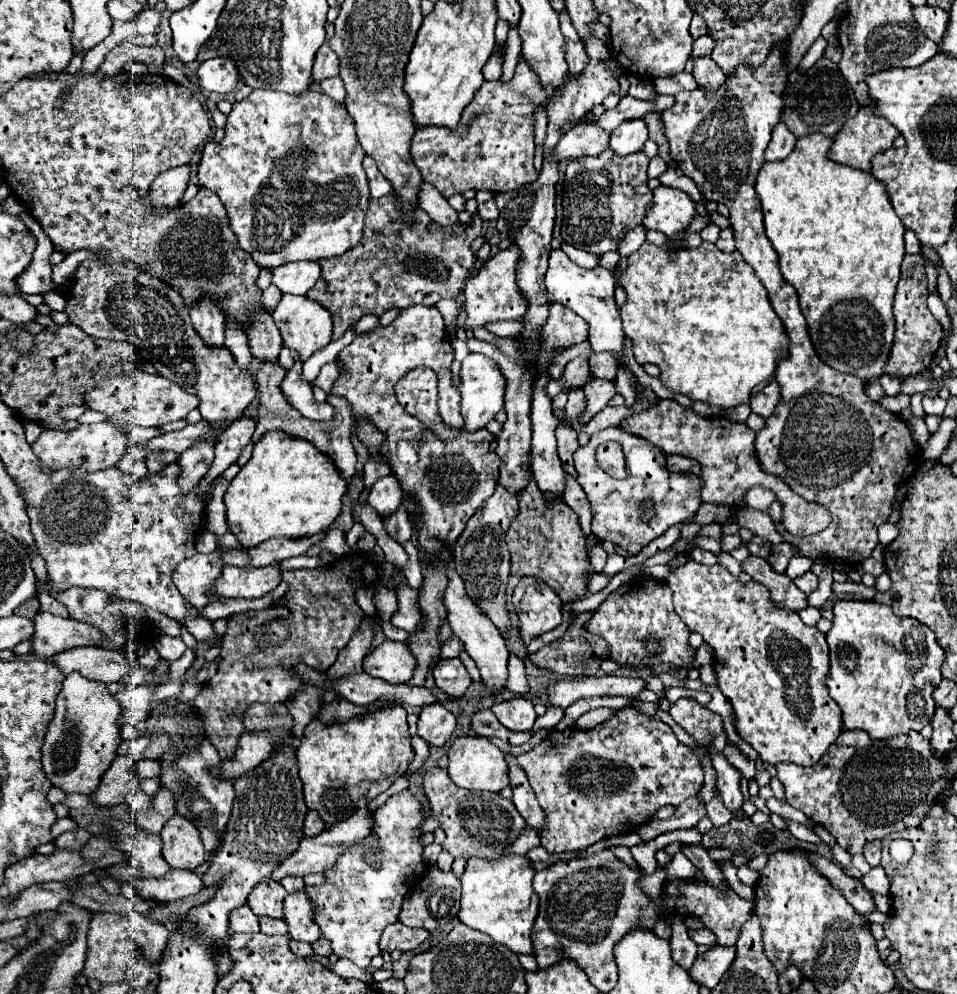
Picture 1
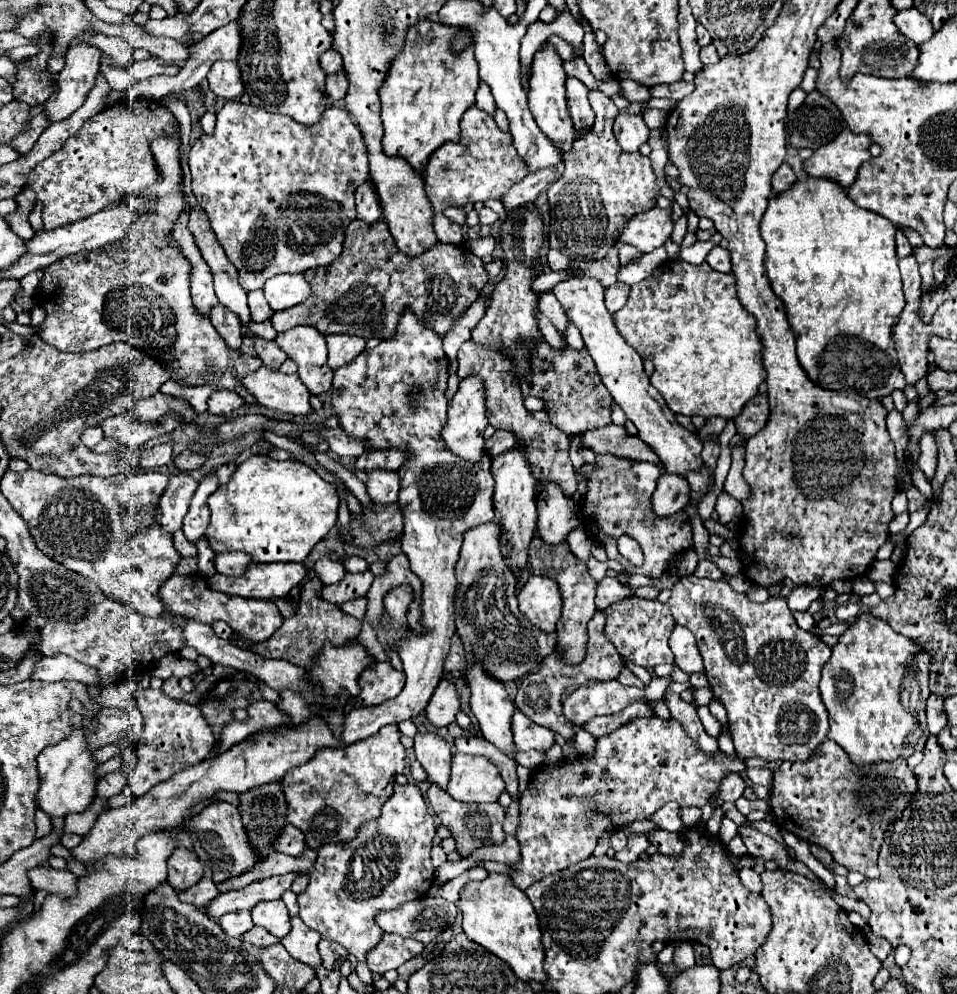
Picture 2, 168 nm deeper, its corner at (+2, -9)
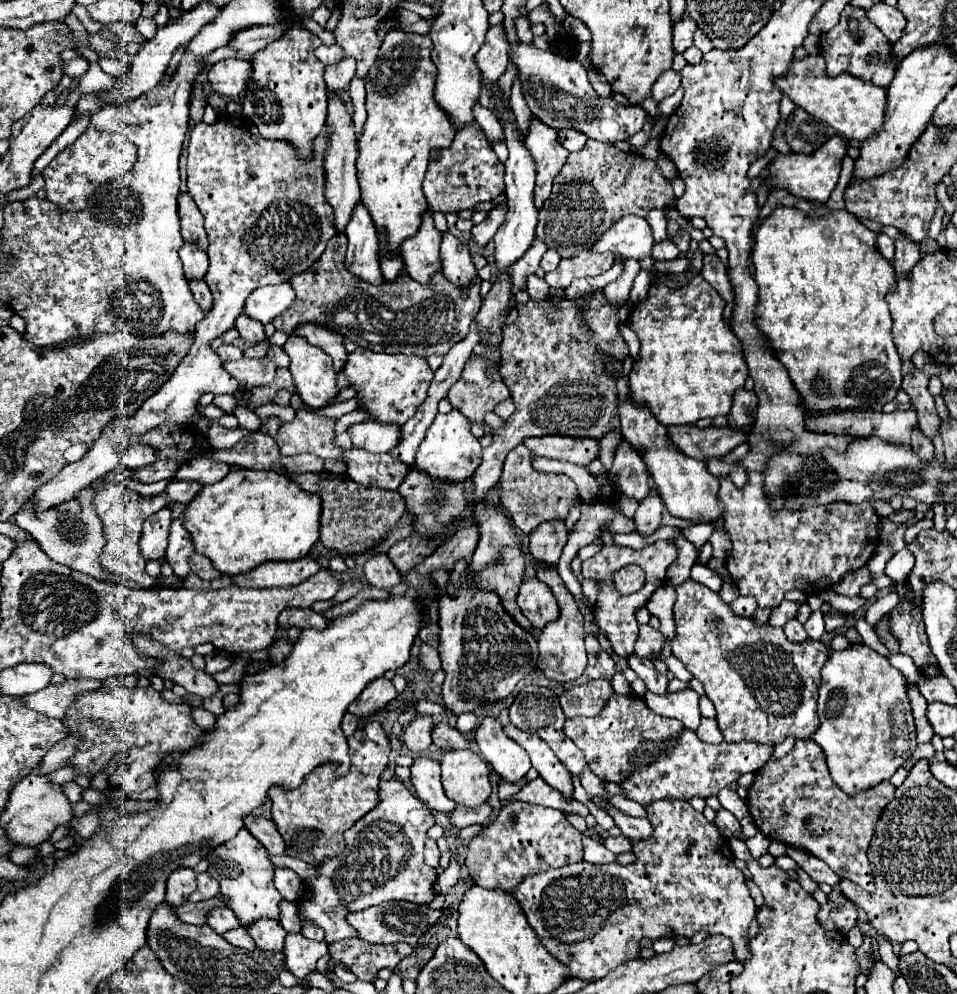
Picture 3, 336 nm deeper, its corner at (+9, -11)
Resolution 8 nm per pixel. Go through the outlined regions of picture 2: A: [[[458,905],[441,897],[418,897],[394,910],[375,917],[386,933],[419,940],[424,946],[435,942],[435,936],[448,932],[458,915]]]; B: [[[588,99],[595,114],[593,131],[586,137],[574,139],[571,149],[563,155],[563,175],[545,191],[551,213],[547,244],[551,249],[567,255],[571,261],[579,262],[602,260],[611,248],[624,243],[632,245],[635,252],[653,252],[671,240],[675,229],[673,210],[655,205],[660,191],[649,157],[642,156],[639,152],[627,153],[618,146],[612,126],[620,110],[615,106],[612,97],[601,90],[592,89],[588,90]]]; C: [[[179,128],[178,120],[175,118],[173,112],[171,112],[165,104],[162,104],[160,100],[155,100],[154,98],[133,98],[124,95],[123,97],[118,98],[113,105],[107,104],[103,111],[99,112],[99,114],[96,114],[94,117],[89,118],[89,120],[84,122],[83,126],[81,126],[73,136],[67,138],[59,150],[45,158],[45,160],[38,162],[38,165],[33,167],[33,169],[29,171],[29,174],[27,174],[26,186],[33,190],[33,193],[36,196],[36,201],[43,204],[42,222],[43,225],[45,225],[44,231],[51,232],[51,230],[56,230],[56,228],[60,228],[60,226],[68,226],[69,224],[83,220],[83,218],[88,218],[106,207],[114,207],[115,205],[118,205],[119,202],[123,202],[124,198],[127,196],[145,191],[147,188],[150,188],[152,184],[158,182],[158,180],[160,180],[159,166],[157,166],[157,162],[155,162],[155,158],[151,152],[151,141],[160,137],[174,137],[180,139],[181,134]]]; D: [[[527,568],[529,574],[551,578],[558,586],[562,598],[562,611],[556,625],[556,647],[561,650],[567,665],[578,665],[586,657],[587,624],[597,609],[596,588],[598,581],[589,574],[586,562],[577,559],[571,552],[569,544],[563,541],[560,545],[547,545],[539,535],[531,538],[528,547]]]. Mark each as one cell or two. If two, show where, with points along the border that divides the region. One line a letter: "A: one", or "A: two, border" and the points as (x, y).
A: one
B: two, border (655, 206), (640, 211), (624, 226), (618, 235), (619, 243)
C: one
D: one

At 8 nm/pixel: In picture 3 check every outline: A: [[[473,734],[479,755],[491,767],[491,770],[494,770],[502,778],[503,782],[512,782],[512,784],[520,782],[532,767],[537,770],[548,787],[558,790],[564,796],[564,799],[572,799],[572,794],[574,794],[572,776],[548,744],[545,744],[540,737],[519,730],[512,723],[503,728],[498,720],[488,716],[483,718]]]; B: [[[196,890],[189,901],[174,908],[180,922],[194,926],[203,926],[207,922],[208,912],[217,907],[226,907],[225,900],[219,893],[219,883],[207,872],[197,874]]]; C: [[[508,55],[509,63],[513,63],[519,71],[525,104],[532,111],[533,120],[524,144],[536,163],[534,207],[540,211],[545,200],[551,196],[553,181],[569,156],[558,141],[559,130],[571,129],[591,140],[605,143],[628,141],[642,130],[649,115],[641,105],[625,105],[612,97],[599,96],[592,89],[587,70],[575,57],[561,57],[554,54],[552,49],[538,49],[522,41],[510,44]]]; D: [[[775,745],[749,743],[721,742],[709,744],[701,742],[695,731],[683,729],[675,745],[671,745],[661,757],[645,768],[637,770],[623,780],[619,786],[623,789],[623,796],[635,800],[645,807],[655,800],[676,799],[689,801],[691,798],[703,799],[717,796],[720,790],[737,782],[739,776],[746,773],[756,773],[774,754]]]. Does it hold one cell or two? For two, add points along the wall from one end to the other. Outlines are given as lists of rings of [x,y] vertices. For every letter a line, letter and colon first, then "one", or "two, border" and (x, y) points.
A: two, border (503, 728), (502, 731), (527, 754), (531, 766)
B: two, border (218, 894), (200, 901), (189, 901)
C: two, border (533, 118), (536, 117), (557, 131)
D: one

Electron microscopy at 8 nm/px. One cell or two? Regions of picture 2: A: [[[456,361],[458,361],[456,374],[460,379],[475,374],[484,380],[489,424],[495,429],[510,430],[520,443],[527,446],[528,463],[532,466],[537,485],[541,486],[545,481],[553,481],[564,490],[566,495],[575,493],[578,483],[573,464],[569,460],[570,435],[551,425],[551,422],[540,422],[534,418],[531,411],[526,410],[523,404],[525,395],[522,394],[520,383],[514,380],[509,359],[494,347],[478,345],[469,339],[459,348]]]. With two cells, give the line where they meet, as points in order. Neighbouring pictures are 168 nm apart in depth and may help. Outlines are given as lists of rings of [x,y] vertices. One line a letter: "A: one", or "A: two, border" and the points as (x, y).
A: one

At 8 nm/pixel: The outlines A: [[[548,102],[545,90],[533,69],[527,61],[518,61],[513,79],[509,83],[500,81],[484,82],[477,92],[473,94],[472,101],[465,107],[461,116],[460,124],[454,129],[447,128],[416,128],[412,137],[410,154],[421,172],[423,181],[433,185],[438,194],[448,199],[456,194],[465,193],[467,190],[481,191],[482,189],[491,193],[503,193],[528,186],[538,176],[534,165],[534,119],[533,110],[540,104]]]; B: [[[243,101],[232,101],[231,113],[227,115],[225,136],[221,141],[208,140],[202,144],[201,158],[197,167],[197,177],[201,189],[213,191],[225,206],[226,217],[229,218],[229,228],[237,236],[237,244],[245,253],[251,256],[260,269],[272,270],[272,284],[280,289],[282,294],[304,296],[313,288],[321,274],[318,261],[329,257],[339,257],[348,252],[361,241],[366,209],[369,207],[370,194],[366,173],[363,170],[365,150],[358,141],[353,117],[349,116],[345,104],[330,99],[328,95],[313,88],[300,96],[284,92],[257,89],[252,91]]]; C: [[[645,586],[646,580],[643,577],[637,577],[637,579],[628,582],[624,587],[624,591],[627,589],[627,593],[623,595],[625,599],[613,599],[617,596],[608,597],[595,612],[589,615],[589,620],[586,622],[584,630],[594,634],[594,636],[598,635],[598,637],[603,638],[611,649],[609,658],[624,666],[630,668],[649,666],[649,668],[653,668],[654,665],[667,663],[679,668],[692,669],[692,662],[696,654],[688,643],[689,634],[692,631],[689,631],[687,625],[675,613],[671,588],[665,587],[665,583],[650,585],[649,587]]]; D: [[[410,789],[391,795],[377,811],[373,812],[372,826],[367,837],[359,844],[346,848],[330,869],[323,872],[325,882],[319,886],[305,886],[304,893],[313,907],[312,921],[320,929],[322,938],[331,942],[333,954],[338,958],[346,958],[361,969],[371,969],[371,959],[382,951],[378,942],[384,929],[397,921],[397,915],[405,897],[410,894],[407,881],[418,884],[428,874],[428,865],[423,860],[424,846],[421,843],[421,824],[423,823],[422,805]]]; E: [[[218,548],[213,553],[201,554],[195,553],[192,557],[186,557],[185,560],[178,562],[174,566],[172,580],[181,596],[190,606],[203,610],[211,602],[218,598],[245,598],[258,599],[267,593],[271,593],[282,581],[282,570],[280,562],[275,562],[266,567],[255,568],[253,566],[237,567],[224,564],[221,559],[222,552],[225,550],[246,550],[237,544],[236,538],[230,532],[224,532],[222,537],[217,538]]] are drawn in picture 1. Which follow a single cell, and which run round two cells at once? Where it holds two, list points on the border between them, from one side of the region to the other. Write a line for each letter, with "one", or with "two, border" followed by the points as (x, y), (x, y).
A: one
B: two, border (317, 262), (314, 260), (292, 261), (281, 264), (272, 270)
C: one
D: one
E: two, border (224, 564), (220, 574), (210, 588), (218, 597)

